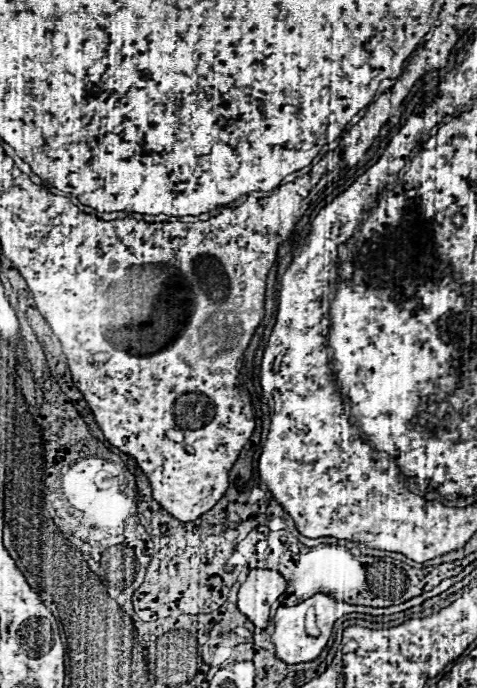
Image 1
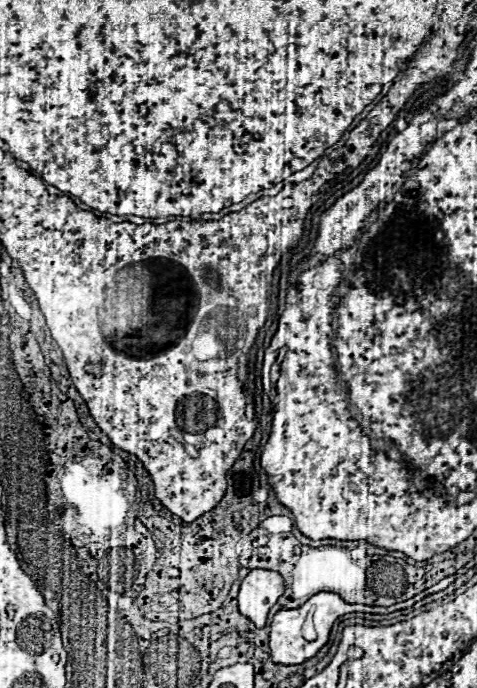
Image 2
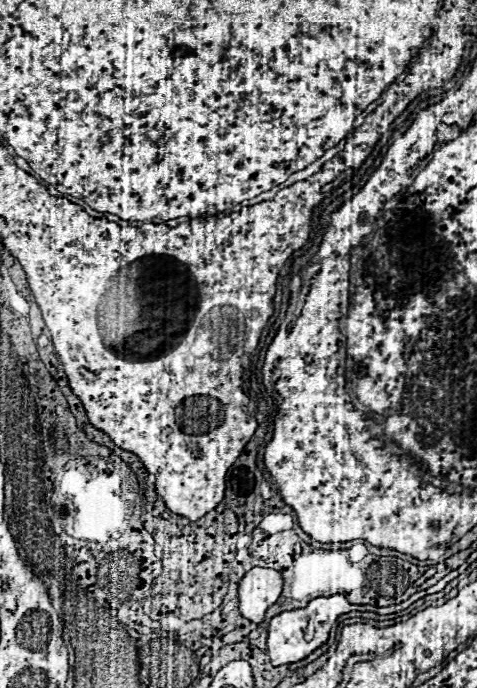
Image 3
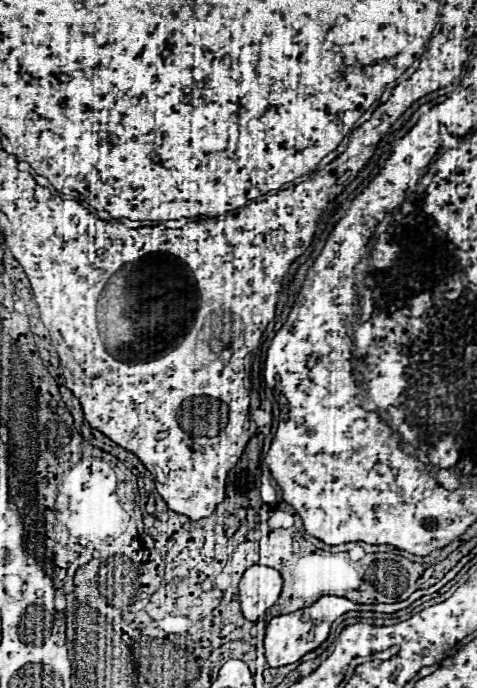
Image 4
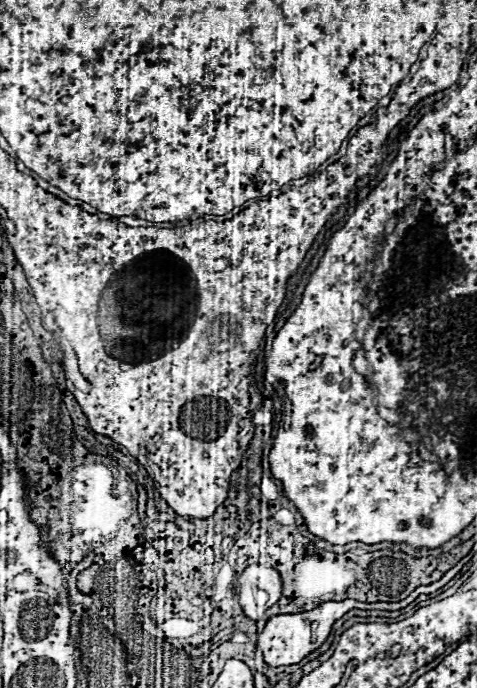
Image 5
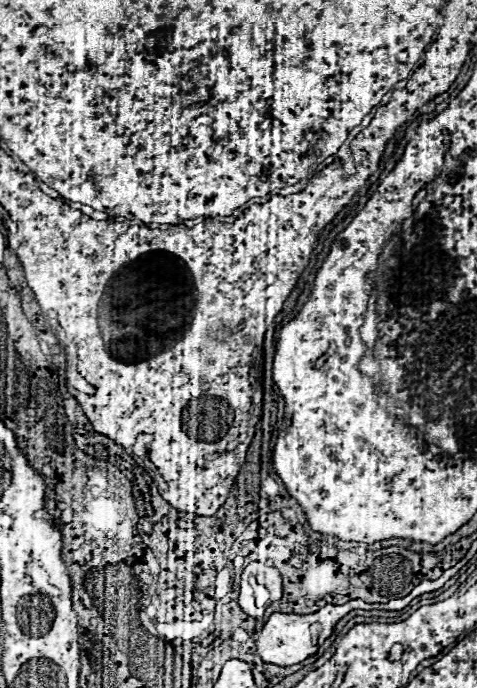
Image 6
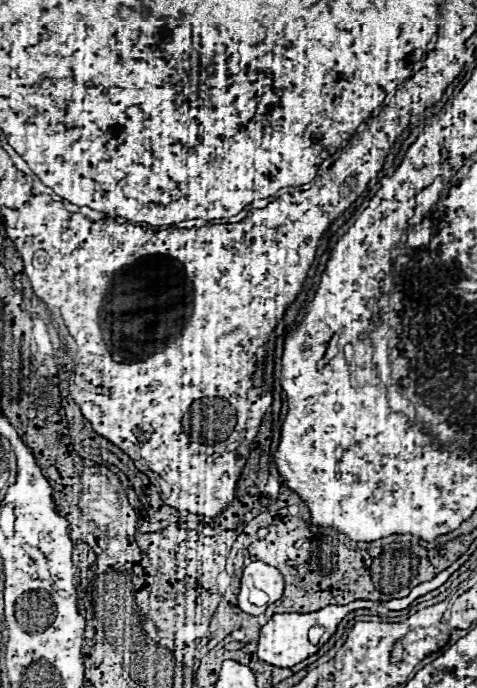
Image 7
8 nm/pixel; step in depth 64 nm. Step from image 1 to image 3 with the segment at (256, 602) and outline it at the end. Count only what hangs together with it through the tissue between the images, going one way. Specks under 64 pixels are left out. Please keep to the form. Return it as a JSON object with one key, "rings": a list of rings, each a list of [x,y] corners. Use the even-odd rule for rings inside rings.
{"rings":[[[252,568],[238,584],[238,608],[244,618],[260,624],[266,610],[282,592],[282,574],[270,568]]]}

